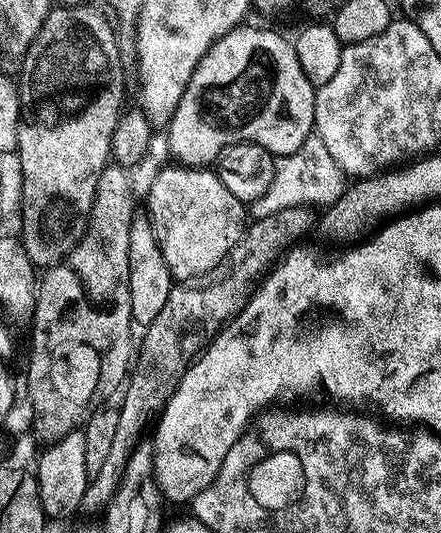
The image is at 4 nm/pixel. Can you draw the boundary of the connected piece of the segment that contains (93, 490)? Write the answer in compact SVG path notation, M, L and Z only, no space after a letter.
M301 205L292 208L282 208L272 212L268 217L260 217L253 220L246 228L246 234L231 252L228 260L229 266L225 268L226 276L219 281L218 287L198 287L202 285L186 285L181 291L181 286L175 285L168 293L168 301L160 309L160 314L152 322L145 324L142 335L142 348L137 348L136 358L132 363L132 370L128 375L128 382L125 384L122 395L122 407L117 408L120 417L120 426L116 428L116 434L112 441L112 450L108 453L108 458L104 460L104 465L98 475L93 476L86 484L86 492L82 498L81 510L101 512L112 501L112 497L117 493L122 485L122 474L126 469L126 463L130 455L137 450L139 444L147 438L148 432L157 424L159 415L168 405L172 393L176 393L178 382L184 377L184 373L190 368L190 364L202 354L207 343L214 338L216 332L223 325L229 324L230 320L242 310L242 306L248 298L246 286L255 279L261 280L285 256L286 252L295 246L297 239L302 239L310 230L315 230L316 215L309 211L310 207Z

